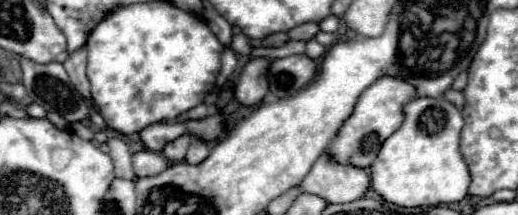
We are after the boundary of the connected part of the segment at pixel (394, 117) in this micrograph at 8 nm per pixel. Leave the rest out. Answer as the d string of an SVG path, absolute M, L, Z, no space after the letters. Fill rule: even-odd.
M381 77L361 93L353 113L343 121L325 153L341 165L353 165L361 169L369 167L375 161L383 141L403 123L403 105L413 97L415 89L411 89L407 81L395 81L395 77Z

